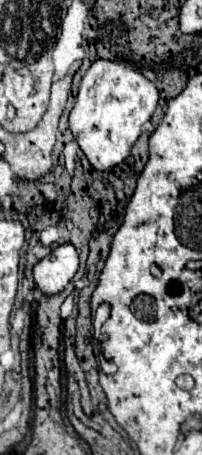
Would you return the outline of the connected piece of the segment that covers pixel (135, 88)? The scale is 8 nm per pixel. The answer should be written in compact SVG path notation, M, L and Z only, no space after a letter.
M96 60L90 66L90 70L86 72L86 76L82 78L74 108L70 112L70 130L72 130L78 146L90 160L90 164L96 170L110 170L110 168L122 164L130 156L134 142L141 135L142 124L150 120L156 106L158 106L158 90L148 78L144 78L140 72L132 70L126 64L112 62L112 60Z

